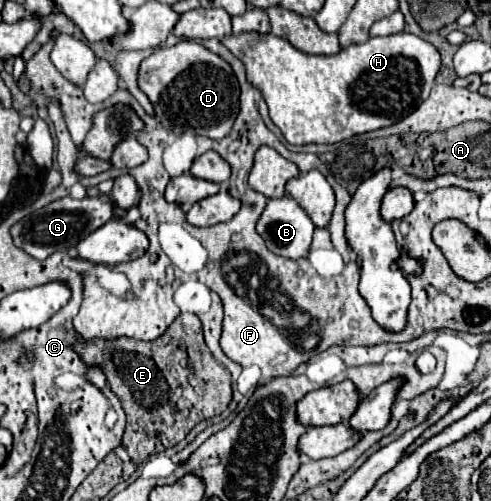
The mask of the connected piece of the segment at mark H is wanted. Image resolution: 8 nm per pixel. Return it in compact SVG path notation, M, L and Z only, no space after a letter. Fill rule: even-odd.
M255 31L223 37L221 43L243 61L249 83L261 91L269 105L271 121L281 129L291 145L337 143L359 133L399 123L429 97L441 69L441 55L435 45L405 31L387 37L371 37L361 45L341 49L337 55L307 55L273 33L261 35Z

